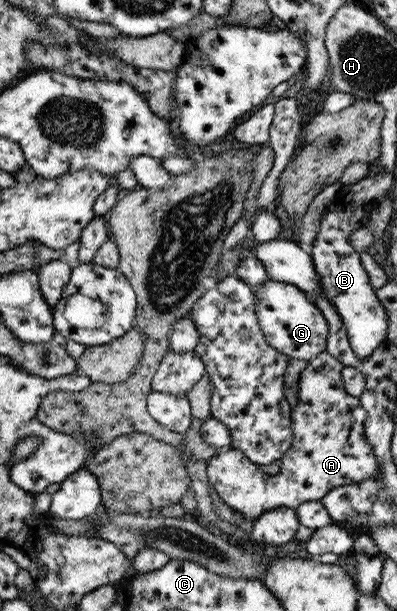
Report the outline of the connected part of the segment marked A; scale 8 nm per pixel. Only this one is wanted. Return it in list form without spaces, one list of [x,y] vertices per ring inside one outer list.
[[[323,351],[312,358],[299,372],[297,395],[295,396],[297,402],[289,413],[293,438],[289,449],[280,458],[281,466],[275,475],[259,471],[257,465],[247,459],[241,451],[230,447],[219,449],[215,455],[206,460],[208,484],[217,492],[219,499],[225,505],[229,505],[233,511],[241,513],[243,519],[253,522],[257,519],[257,515],[275,506],[294,509],[302,502],[319,501],[329,490],[337,488],[337,486],[347,486],[347,484],[358,486],[369,479],[377,480],[379,478],[377,459],[363,434],[367,416],[365,410],[359,405],[358,397],[353,397],[345,392],[341,380],[343,368],[343,364],[337,361],[333,355]]]

